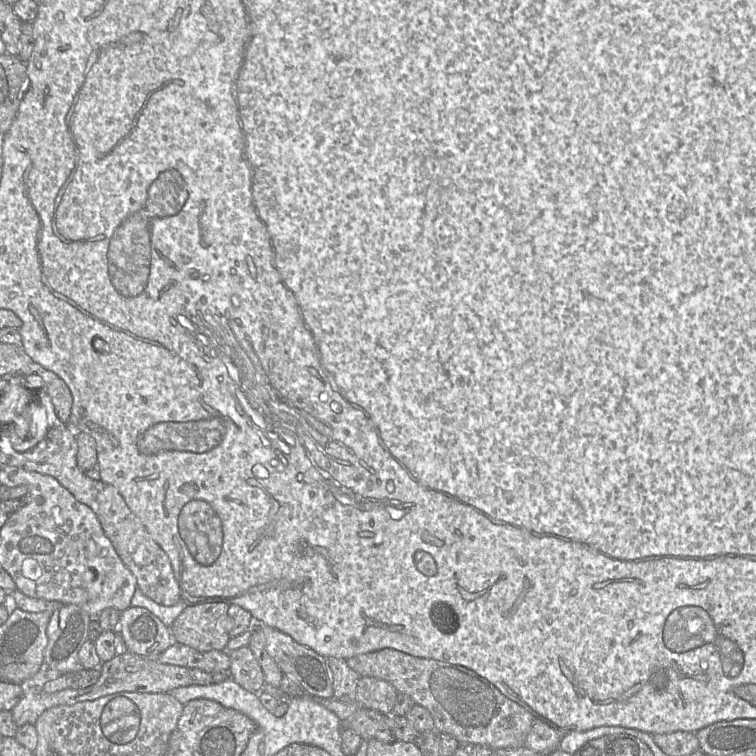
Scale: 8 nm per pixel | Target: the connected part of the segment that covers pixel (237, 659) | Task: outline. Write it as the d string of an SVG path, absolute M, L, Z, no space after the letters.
M248 645L229 652L229 656L230 678L244 689L260 693L265 684L264 673Z

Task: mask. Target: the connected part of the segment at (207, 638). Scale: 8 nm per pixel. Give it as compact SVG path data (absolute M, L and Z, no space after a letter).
M223 601L186 605L170 627L174 642L201 652L226 650L231 638L228 608Z

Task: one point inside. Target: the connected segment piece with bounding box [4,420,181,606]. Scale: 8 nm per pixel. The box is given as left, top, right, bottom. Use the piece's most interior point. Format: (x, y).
(57, 456)

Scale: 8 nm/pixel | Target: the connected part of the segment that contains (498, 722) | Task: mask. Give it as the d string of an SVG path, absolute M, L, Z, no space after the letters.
M393 648L358 654L346 661L361 676L388 681L398 693L410 696L415 704L430 712L434 730L453 736L460 744L481 744L493 750L524 746L534 720L538 719L504 696L487 679L464 666L413 656Z

